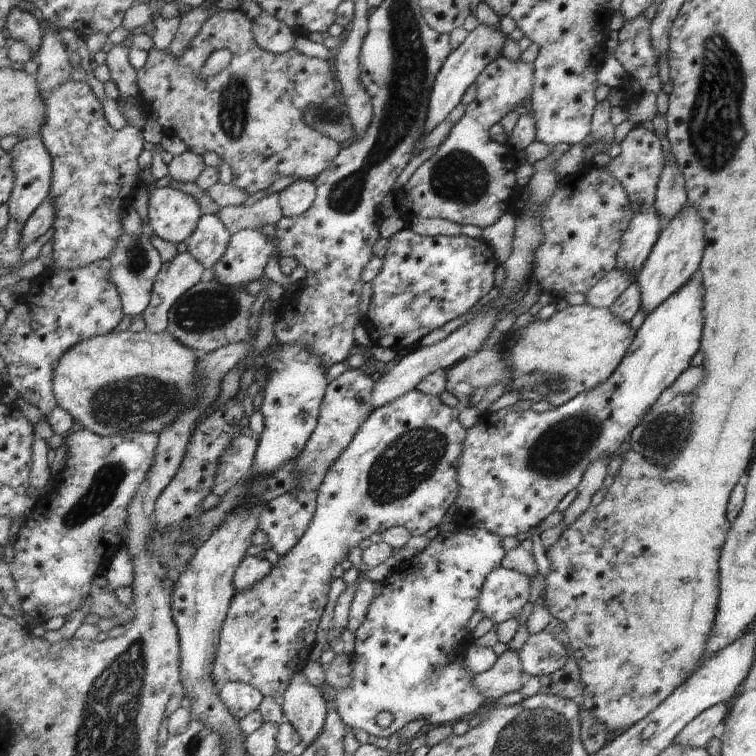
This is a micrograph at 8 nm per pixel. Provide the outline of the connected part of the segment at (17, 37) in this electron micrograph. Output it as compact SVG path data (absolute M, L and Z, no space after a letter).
M20 7L13 8L7 22L7 32L15 41L25 42L35 57L44 40L43 24L35 18L33 12Z

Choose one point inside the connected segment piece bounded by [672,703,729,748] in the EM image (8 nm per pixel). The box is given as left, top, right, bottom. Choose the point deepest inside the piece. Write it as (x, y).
(696, 733)

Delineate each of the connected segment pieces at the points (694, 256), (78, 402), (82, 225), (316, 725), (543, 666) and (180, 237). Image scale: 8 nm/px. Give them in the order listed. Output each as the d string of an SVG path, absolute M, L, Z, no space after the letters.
M686 204L671 220L663 223L661 234L649 254L643 261L643 268L636 282L641 287L641 306L648 315L667 297L675 294L698 270L702 260L702 251L706 246L703 234L703 220L696 208Z
M110 332L84 340L58 360L54 370L54 393L59 407L70 412L85 429L98 435L125 436L133 431L160 434L167 425L202 399L204 389L202 374L198 372L198 358L196 349L181 344L170 332Z
M67 81L65 84L60 85L50 96L47 98L47 114L46 122L42 126L42 130L39 136L43 139L46 147L50 149L50 153L53 156L54 162L54 176L52 180L52 187L50 192L50 197L53 199L53 206L55 209L55 220L53 223L54 233L50 240L50 246L52 247L52 262L54 266L62 269L78 269L79 267L84 267L94 262L105 260L110 257L115 252L118 247L121 237L124 235L124 226L122 223L123 212L129 208L129 201L131 201L132 196L137 194L136 190L142 185L141 180L141 166L139 166L139 156L143 152L143 132L142 129L138 129L135 125L127 124L125 128L121 129L119 132L107 122L105 114L103 114L103 104L101 104L101 98L95 96L95 92L91 89L91 86L86 82L81 81Z
M299 671L291 679L282 704L286 717L299 731L302 744L307 748L321 736L329 712L322 688L308 681L307 675Z
M547 630L531 635L518 652L527 677L538 676L540 679L561 670L570 660L568 654L563 643Z
M165 185L155 186L149 194L148 212L155 234L175 245L186 242L202 218L193 196Z

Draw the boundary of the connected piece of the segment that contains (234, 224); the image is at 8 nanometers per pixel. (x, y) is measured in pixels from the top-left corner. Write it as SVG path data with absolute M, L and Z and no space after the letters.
M272 193L255 204L238 207L223 207L217 212L223 224L234 235L243 229L261 230L263 226L275 226L283 217L280 208L280 193Z

